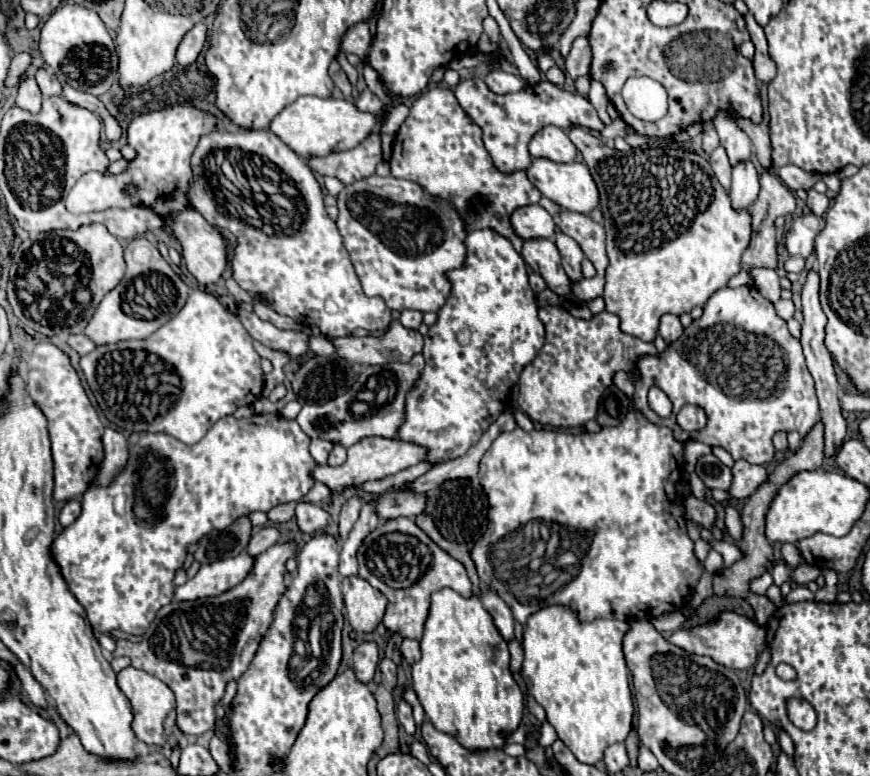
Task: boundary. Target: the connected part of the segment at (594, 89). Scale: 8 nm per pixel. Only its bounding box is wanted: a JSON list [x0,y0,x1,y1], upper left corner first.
[587,80,611,126]

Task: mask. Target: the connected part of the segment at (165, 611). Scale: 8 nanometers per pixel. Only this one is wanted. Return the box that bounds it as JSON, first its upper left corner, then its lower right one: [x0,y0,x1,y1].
[113,544,295,734]

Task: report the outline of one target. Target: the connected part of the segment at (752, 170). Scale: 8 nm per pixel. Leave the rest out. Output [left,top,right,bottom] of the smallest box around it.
[729,162,759,208]

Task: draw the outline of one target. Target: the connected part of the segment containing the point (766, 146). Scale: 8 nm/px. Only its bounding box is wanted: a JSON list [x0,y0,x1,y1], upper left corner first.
[735,83,771,168]

